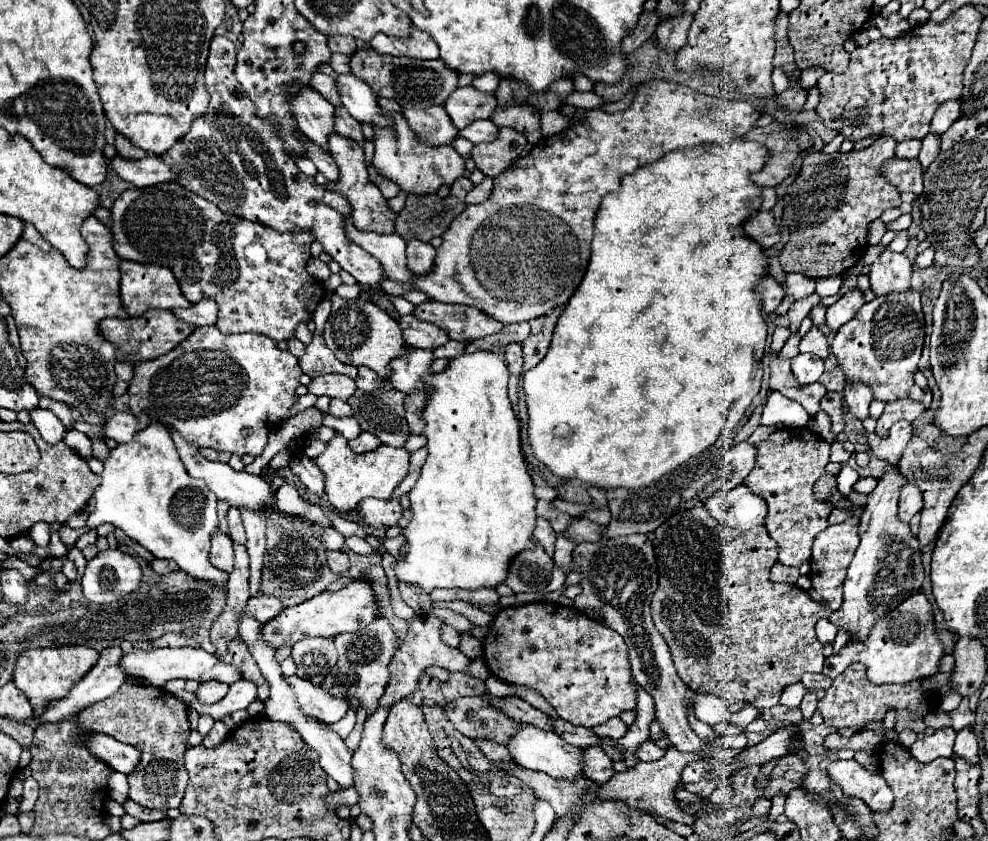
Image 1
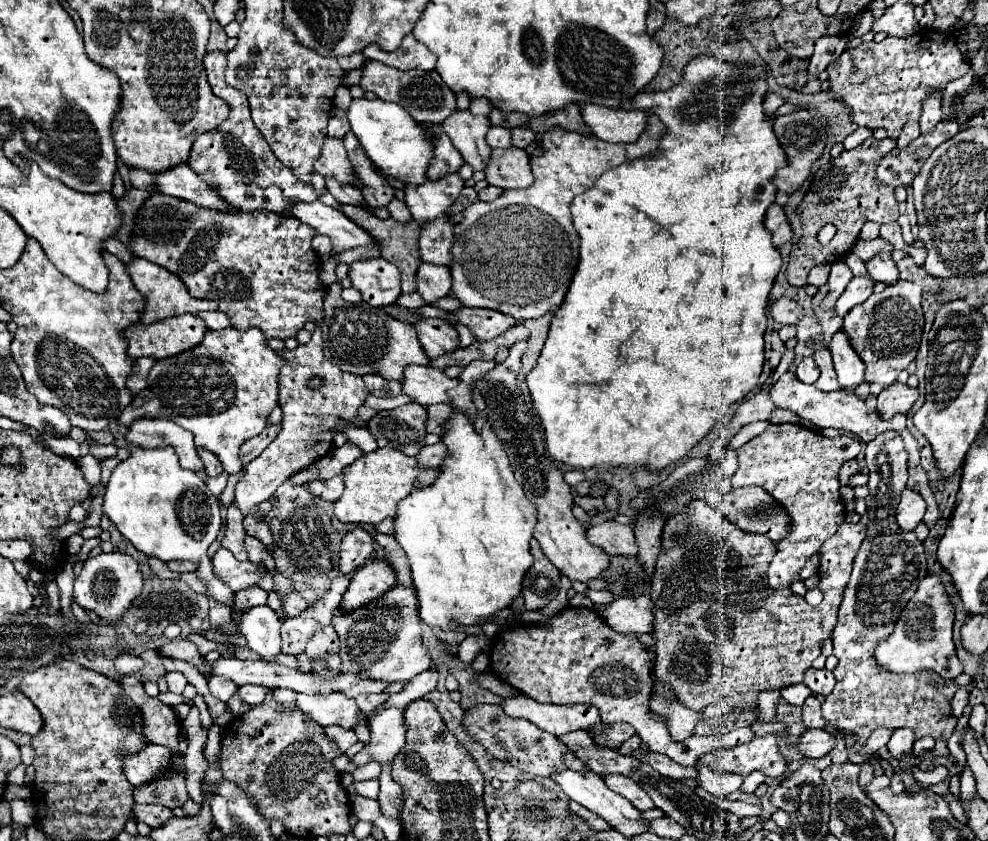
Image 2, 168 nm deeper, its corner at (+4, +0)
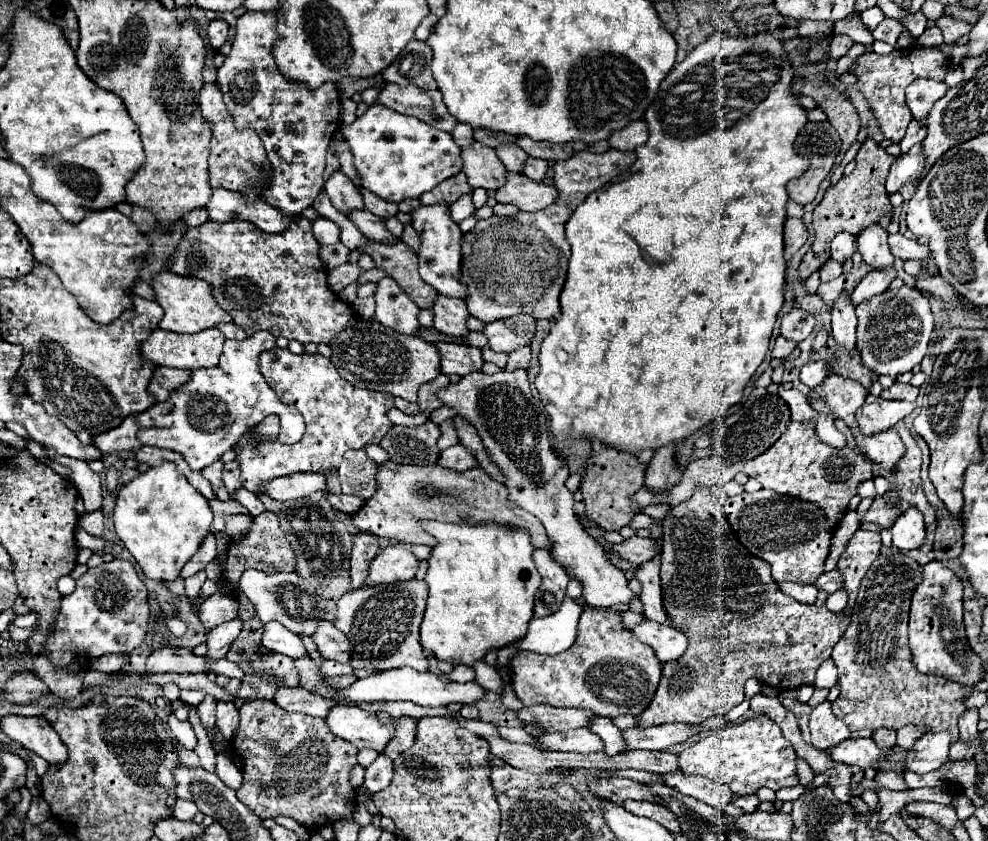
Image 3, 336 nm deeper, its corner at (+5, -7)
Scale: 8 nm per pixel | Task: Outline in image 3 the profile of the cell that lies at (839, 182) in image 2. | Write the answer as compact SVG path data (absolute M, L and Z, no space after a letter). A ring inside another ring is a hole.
M867 138L867 142L857 152L855 172L849 176L843 176L837 186L831 186L825 192L823 200L819 202L819 206L813 212L815 242L799 266L799 276L803 280L807 280L813 272L817 272L831 258L829 244L835 234L849 232L849 234L857 236L871 222L879 222L881 214L893 212L893 206L889 204L889 194L885 190L885 180L887 180L887 174L889 174L889 168L893 162L895 162L895 158L891 154L887 154L873 138Z

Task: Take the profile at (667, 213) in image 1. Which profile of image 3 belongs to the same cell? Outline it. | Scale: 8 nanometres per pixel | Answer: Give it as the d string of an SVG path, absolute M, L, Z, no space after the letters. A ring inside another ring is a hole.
M713 32L703 44L699 44L683 62L679 62L667 76L665 80L661 82L659 86L659 94L655 98L655 102L647 108L645 112L645 122L649 126L649 140L643 144L643 146L637 146L635 154L637 154L637 160L633 162L633 166L627 170L627 180L621 180L617 184L607 184L599 190L595 190L595 194L589 194L585 198L583 204L577 206L577 210L573 212L573 216L569 218L567 222L567 240L571 244L571 256L569 256L569 268L567 268L567 280L565 280L565 286L563 286L563 292L561 292L561 318L551 326L551 332L549 336L543 340L541 344L541 354L539 354L539 362L541 362L541 372L535 380L535 386L539 390L539 396L541 396L541 402L545 404L545 410L551 418L551 428L555 432L555 436L559 440L563 438L589 438L591 442L601 442L605 446L613 446L617 450L627 450L627 452L641 452L645 448L661 448L669 442L677 442L677 440L685 440L691 432L699 430L703 424L707 424L709 420L717 418L719 414L723 414L729 406L733 406L735 402L741 400L743 396L743 388L745 384L751 380L751 376L755 374L755 370L759 368L759 364L763 362L765 354L767 354L767 348L769 348L769 340L771 340L771 332L773 332L773 326L775 326L775 320L783 308L783 286L785 286L785 256L783 256L783 224L785 224L785 218L787 218L787 212L785 212L785 206L787 206L787 182L793 180L793 178L801 178L801 174L805 174L807 166L809 166L809 160L803 158L801 154L797 154L795 150L795 140L797 140L797 134L799 130L807 124L807 110L799 104L795 92L791 90L791 82L793 82L793 70L791 70L791 60L783 48L783 38L781 36L771 36L771 34L757 34L755 38L733 38L733 36L727 36L725 32Z

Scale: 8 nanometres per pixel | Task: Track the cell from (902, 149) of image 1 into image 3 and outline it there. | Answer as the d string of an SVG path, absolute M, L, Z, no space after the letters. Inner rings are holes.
M913 120L913 122L907 126L907 134L905 134L905 138L899 142L901 150L903 150L903 152L907 152L907 150L909 150L913 144L923 142L925 134L927 134L925 124L923 124L923 122L919 122L919 120Z

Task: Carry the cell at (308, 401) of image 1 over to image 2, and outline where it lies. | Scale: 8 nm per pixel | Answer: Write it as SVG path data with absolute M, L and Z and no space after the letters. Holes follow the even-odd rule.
M280 423L268 425L258 437L246 441L246 443L240 447L240 461L246 465L246 463L250 463L252 459L256 459L256 457L274 441L274 437L280 433L280 427L282 427Z

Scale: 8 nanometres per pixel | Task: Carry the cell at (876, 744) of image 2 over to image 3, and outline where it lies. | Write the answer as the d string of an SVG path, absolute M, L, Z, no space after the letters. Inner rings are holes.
M907 724L903 728L897 730L897 744L901 744L903 748L913 748L915 742L925 734L927 730L923 730L923 726L915 726L915 724Z

